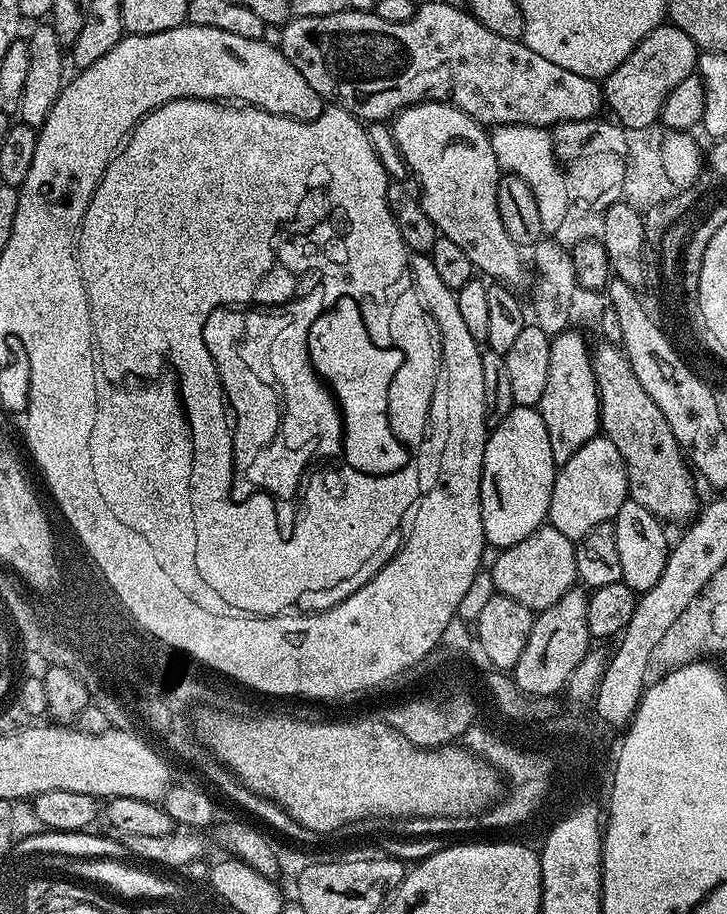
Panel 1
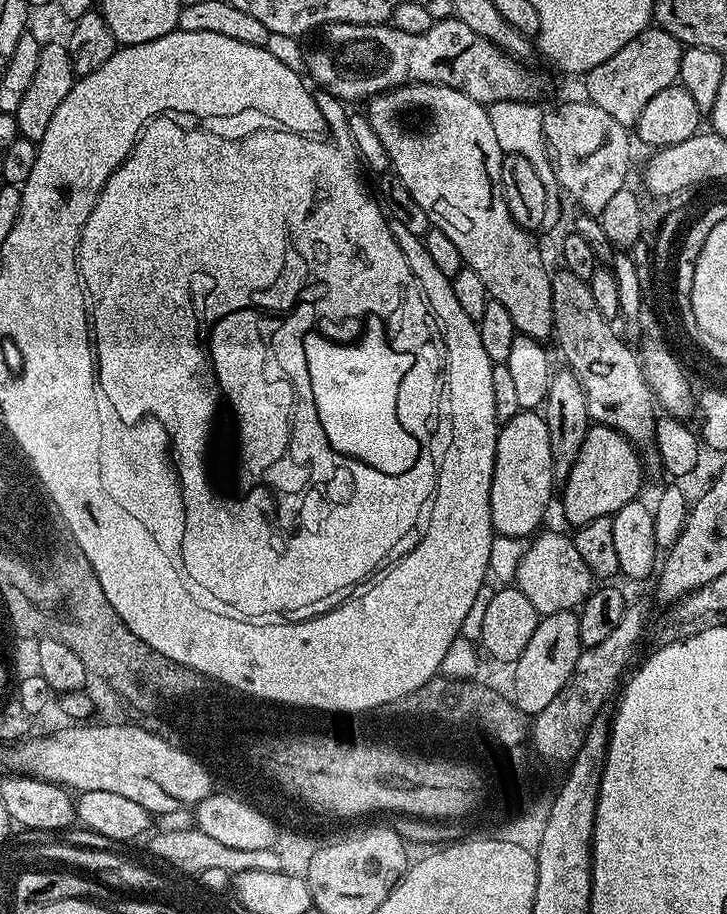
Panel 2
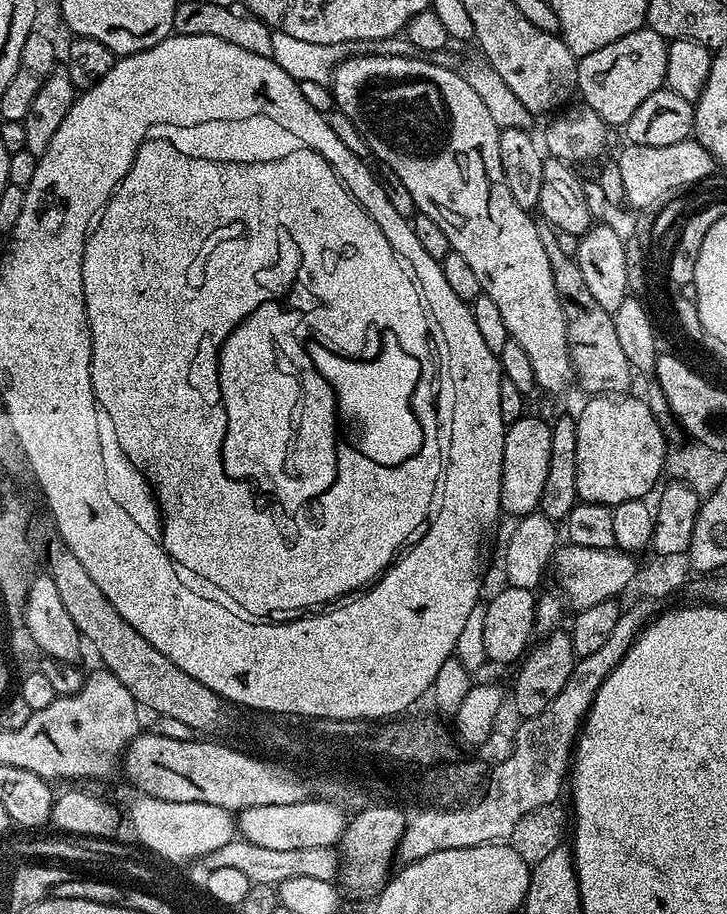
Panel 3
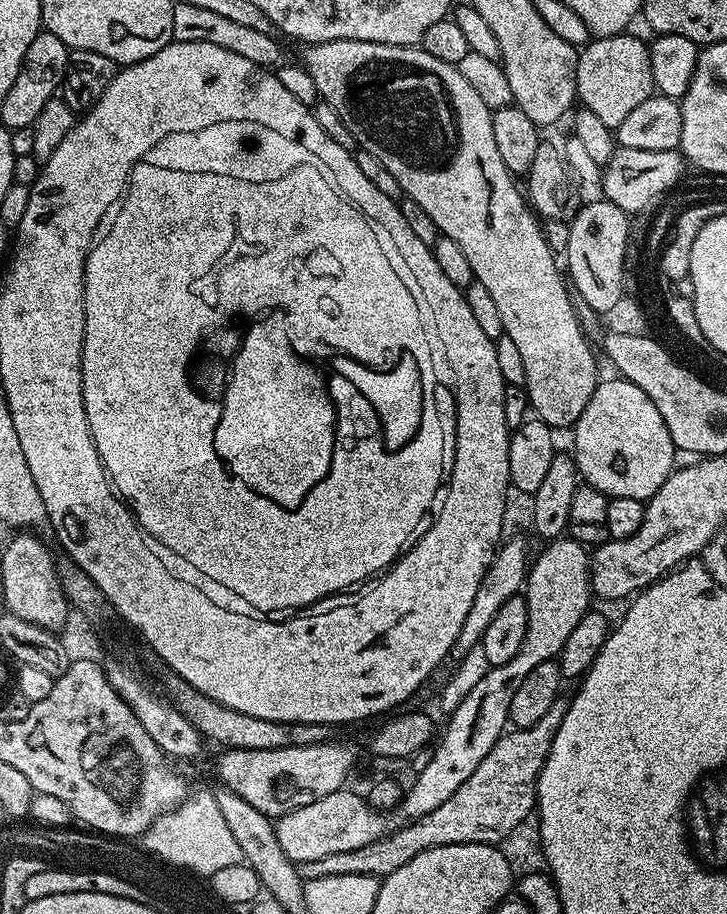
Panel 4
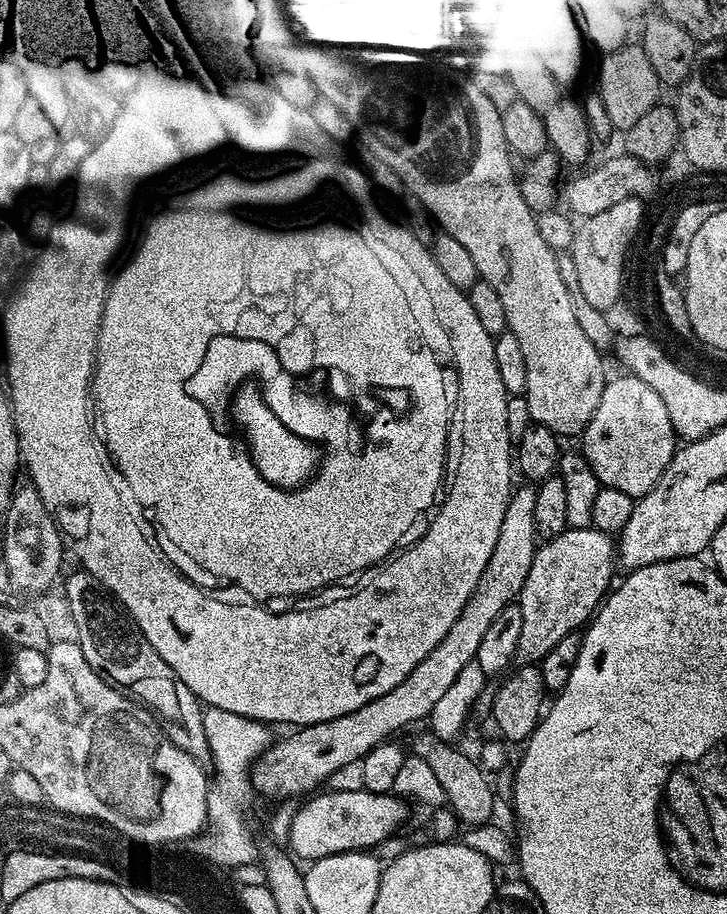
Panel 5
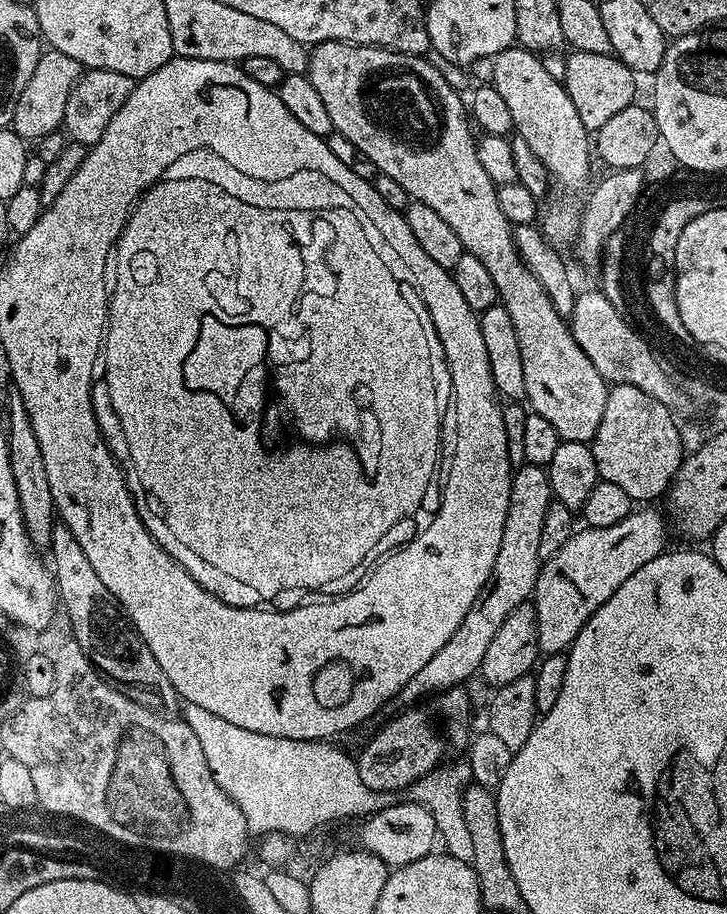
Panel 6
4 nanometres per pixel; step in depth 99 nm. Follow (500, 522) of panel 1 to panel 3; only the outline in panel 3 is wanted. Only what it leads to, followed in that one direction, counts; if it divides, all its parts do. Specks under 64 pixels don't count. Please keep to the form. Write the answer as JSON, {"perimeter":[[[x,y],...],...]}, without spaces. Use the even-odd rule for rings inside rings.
{"perimeter":[[[525,414],[513,424],[507,425],[502,450],[502,494],[500,506],[513,518],[527,516],[537,511],[542,498],[542,486],[546,486],[546,470],[550,470],[550,438],[552,424]]]}

